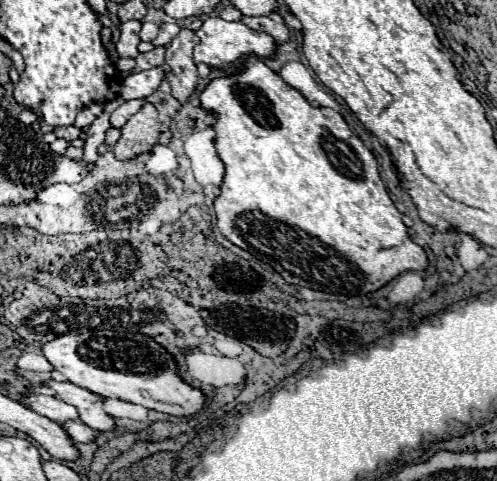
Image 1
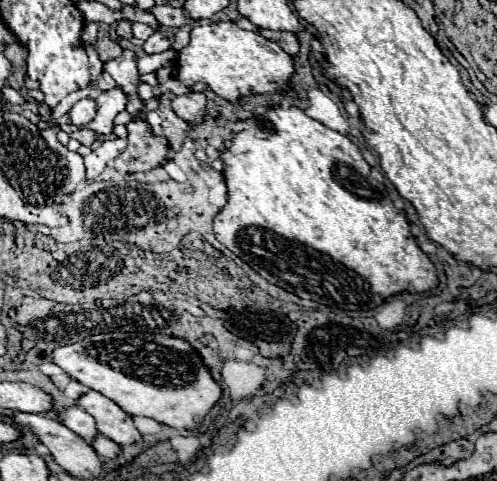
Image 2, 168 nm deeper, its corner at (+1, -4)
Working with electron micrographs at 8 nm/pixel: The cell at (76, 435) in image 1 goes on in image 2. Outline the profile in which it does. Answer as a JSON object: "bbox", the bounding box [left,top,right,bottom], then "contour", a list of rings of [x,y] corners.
{"bbox":[93,436,121,458],"contour":[[[97,436],[93,442],[93,448],[99,456],[105,456],[105,458],[117,458],[121,452],[121,446],[115,444],[113,440],[105,438],[105,436]]]}

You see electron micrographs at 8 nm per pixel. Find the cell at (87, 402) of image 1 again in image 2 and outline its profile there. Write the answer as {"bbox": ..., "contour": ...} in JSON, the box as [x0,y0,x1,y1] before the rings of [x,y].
{"bbox":[79,390,141,446],"contour":[[[91,390],[79,398],[79,406],[95,418],[97,430],[113,442],[121,446],[141,442],[141,434],[135,428],[133,418],[103,394]]]}

